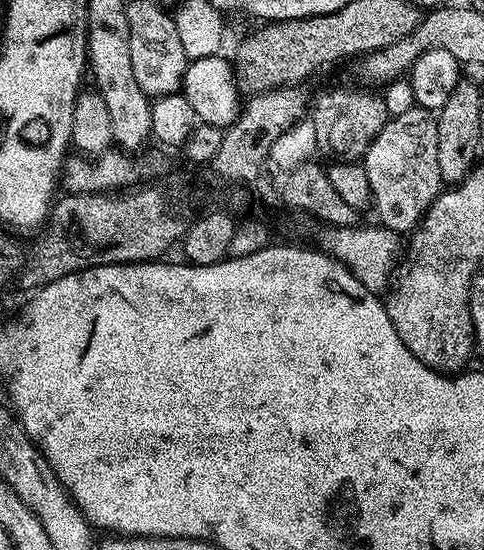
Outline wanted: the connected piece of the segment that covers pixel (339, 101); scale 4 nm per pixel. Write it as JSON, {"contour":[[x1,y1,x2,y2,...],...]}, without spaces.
{"contour":[[332,91,319,97,318,108,312,111,316,145,317,150,322,155,326,154,330,161,356,163,365,160,366,150,385,125,388,116,384,101,377,94,366,91]]}

